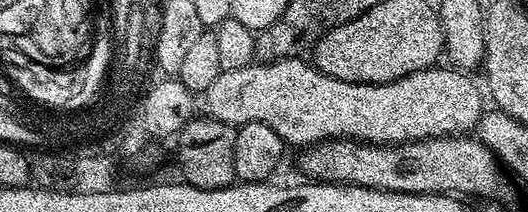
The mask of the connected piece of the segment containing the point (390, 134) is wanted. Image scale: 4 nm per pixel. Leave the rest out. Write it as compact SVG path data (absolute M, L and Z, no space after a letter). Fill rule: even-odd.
M285 58L279 62L251 64L244 68L224 70L220 76L216 76L216 81L212 83L212 88L208 88L204 95L204 101L206 101L205 113L209 117L220 120L224 124L235 128L249 122L268 124L268 128L272 128L272 132L276 132L276 136L280 136L287 147L298 146L297 148L305 148L313 142L328 142L331 140L345 140L347 138L354 138L358 142L371 142L377 146L398 146L401 142L419 142L425 138L453 138L455 136L469 135L475 129L484 111L482 94L478 91L477 84L470 79L471 75L469 73L463 72L458 68L449 68L450 70L442 69L431 68L429 70L421 70L420 72L412 72L412 76L404 76L395 82L372 84L371 82L345 82L344 80L336 80L332 76L320 72L313 64L302 58Z

